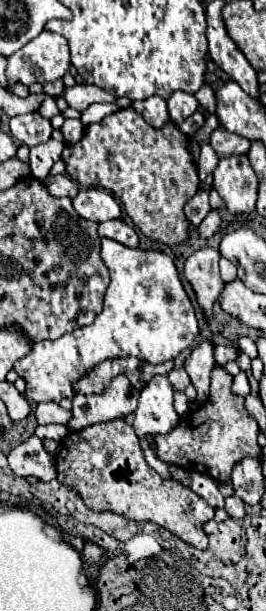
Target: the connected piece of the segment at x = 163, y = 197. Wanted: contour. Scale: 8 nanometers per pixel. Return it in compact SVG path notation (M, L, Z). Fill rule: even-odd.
M119 109L99 123L87 125L83 137L77 143L65 145L61 159L65 161L67 175L83 187L103 187L115 195L115 199L123 205L135 227L153 241L163 245L181 245L189 239L191 221L183 213L183 205L199 191L199 175L197 165L189 153L189 137L179 131L179 127L169 121L161 129L153 129L145 119L133 109Z

